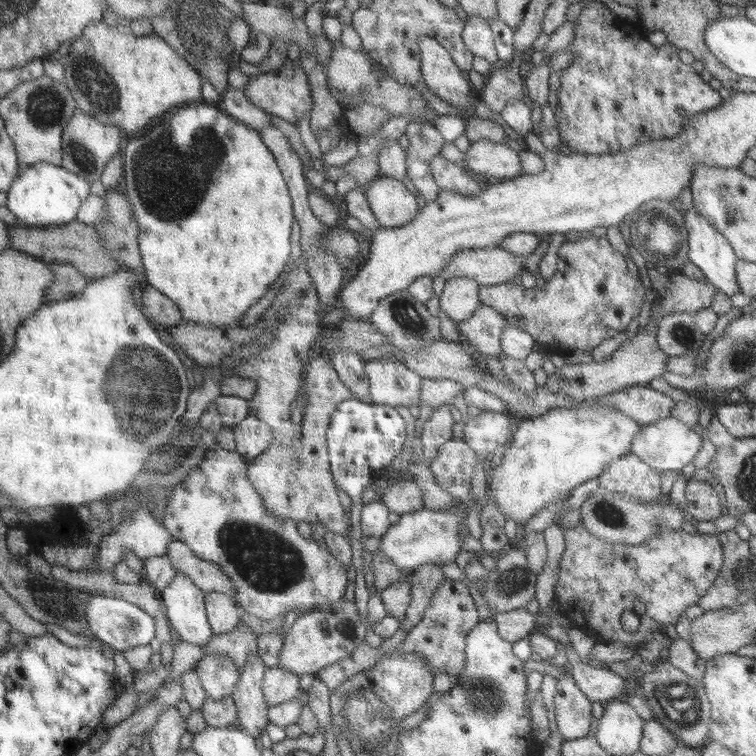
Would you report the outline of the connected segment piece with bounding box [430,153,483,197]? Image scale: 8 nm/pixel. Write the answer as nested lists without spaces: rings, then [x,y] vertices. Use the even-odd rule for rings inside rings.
[[[441,153],[430,159],[431,175],[440,191],[456,192],[466,197],[479,196],[482,186],[460,166],[448,162]]]

